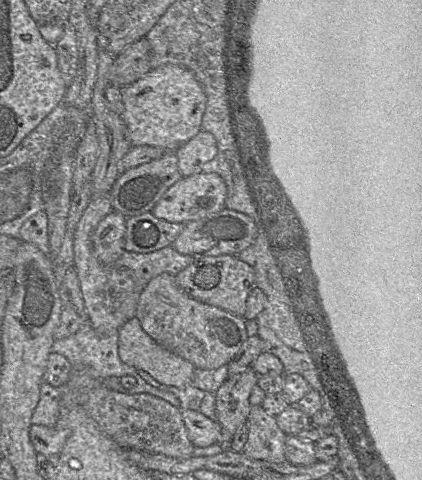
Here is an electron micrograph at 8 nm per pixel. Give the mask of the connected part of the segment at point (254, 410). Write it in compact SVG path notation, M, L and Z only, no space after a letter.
M262 405L251 406L246 426L248 439L242 450L243 454L251 459L270 463L283 463L286 461L284 455L286 435L278 427L275 417L267 414Z

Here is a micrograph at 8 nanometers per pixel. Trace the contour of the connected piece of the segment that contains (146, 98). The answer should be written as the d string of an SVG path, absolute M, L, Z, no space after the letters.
M165 64L121 89L123 119L132 146L155 146L175 152L201 131L206 95L188 69Z

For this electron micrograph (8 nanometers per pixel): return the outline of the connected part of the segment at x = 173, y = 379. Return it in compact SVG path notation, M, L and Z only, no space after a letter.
M134 317L129 319L118 330L118 354L122 362L143 370L161 384L175 387L192 385L196 367L188 360L165 349L154 341L141 327L139 320Z

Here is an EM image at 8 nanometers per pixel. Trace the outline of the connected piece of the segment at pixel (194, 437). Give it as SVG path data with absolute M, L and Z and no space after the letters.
M183 410L181 415L188 431L188 437L195 447L220 444L222 426L217 420L212 420L195 410Z

